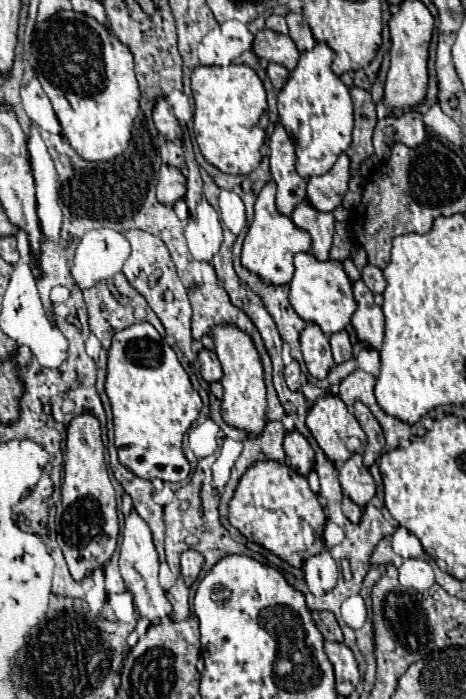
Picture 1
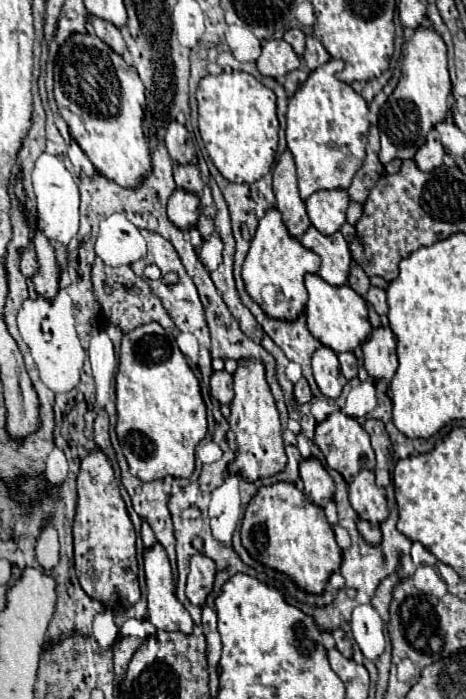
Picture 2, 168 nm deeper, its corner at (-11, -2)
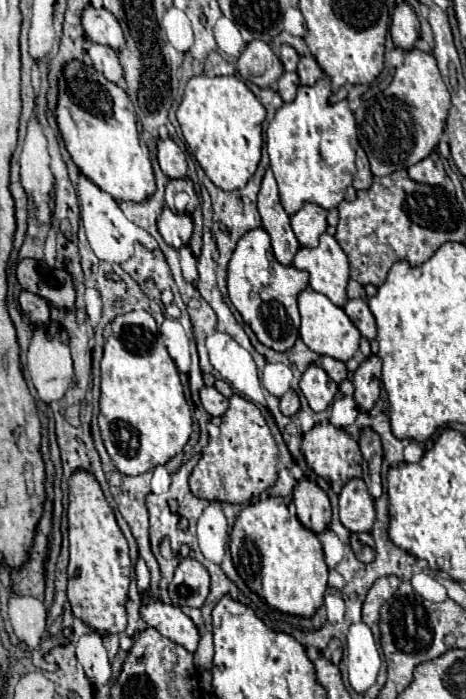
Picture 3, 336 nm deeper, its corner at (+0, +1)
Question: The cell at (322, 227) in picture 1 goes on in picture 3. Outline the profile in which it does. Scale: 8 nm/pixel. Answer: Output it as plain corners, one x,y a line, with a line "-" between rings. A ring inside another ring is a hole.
324,233
318,247
300,247
292,265
310,273
310,287
314,291
324,293
334,305
344,307
350,269
342,247
332,235

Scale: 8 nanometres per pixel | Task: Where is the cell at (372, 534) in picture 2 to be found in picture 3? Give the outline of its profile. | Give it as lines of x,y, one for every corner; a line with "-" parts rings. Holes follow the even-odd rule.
352,533
350,547
362,563
370,563
374,559
374,539
370,533

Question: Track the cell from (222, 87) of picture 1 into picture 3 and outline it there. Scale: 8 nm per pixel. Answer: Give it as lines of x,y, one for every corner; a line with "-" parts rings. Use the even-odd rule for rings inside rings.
192,77
186,83
176,117
190,151
216,187
234,191
248,183
262,153
262,123
266,119
266,109
240,77

